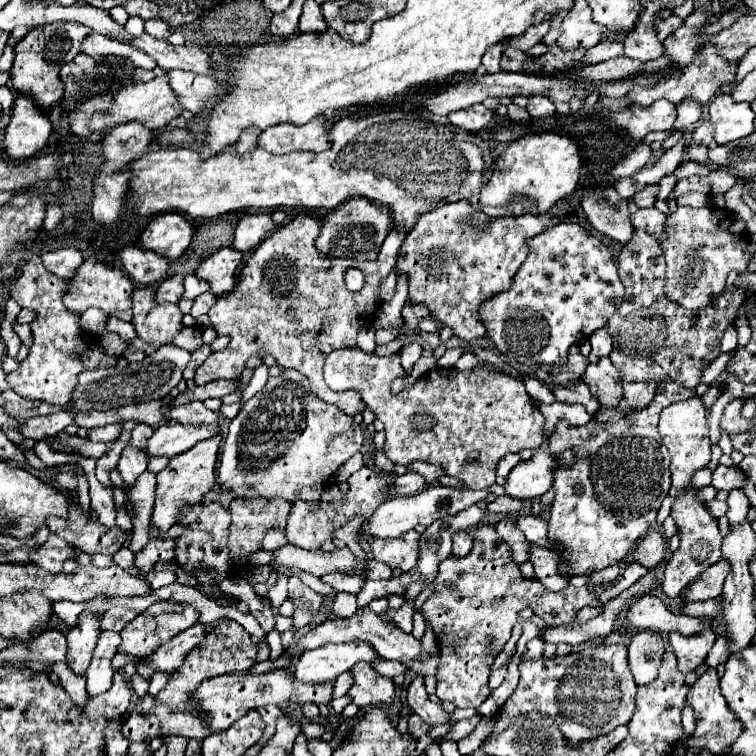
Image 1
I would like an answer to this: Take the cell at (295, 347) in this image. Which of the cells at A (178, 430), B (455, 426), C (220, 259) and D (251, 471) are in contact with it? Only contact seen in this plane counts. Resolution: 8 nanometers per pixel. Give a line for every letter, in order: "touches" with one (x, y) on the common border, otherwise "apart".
A: apart
B: touches (323, 375)
C: touches (236, 278)
D: touches (316, 394)

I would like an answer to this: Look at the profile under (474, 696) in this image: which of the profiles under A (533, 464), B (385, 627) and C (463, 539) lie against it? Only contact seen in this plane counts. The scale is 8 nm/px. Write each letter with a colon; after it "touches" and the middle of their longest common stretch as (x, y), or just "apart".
A: apart
B: touches (437, 664)
C: touches (469, 551)

